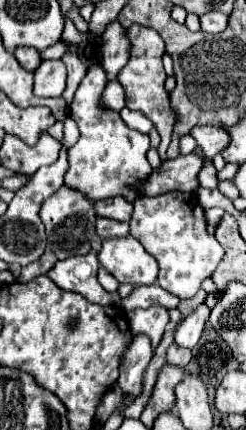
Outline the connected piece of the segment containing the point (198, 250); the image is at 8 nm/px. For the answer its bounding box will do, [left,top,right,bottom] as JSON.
[130,191,224,299]

